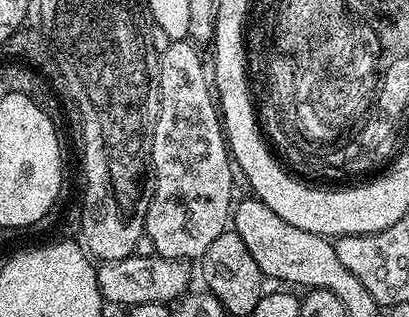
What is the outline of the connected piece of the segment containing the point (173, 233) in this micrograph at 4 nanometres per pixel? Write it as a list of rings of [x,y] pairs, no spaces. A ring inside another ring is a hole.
[[[190,39],[173,40],[168,49],[159,53],[159,113],[151,143],[153,187],[149,210],[145,214],[145,233],[152,239],[154,255],[186,262],[198,261],[209,250],[217,234],[228,231],[233,216],[232,162],[227,147],[223,121],[219,115],[216,97],[209,83],[209,72],[203,69],[200,49]]]

